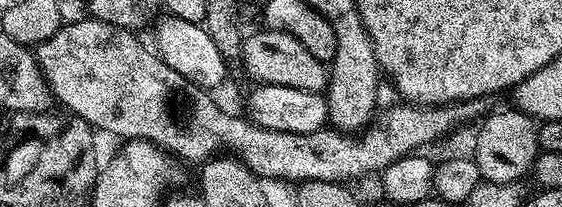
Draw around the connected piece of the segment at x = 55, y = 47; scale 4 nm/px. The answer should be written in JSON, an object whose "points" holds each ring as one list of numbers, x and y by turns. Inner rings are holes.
{"points":[[85,16,79,22,67,21,56,32,56,36,52,36,52,40,44,40,36,48,36,57,38,60,38,67,42,69,42,75,46,78,46,82,50,85,50,90,53,91,55,99,59,103,63,102,65,109,71,114,75,114,78,118,93,126,95,131,106,134,115,134,118,140,129,140,132,138,144,138,147,142,153,142,154,145,162,147,163,150,169,152,171,155,177,156,183,163,195,162,201,164,209,162,215,156,229,156,242,162,255,176,263,180,269,178,279,178,282,182,294,182,293,184,301,184,303,182,340,182,347,183,348,178,360,178,364,174,377,175,384,168,388,168,388,164,392,164,396,160,413,155,421,146,426,146,429,142,434,142,443,139,446,134,454,130,455,127,470,120,476,108,474,102,451,102,448,106,416,106,413,104,401,104,402,106,394,106,384,114,383,122,375,121,369,128,363,129,359,136,343,136,339,131,333,128,323,128,316,132,276,132,268,128,260,128,255,126,253,122,247,120,245,117,237,118,234,114,229,114,226,110,221,110,220,107,214,103,215,95,211,91,204,90,202,87,196,85,195,82,189,82,184,76,180,76,180,72,176,72,176,68,168,68,168,64,163,58,158,57,157,53,149,45,145,46,140,39,137,38,137,33,131,32,127,27,117,26,116,24,108,24,102,22,100,19,93,16]]}

